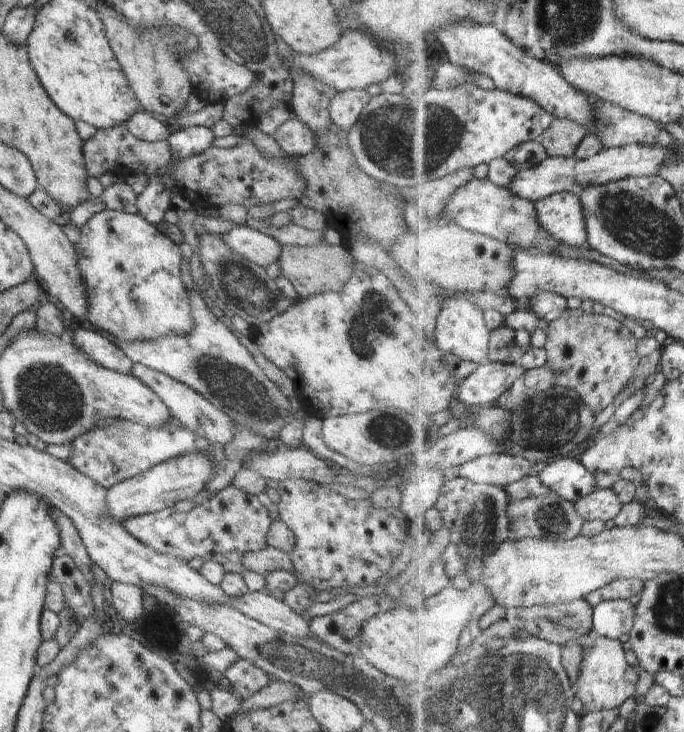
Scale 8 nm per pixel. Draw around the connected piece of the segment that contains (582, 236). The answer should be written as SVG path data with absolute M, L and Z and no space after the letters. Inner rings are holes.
M571 192L553 194L536 202L541 223L561 243L588 247L589 230L583 200Z

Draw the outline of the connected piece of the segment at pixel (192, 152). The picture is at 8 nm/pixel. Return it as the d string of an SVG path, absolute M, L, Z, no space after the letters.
M193 126L170 134L167 138L175 159L185 159L204 153L213 144L215 134L211 128Z

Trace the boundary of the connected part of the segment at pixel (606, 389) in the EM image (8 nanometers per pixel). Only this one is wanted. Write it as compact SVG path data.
M566 309L566 312L555 321L549 323L546 330L545 347L549 354L550 368L559 372L557 384L577 390L581 398L586 401L597 413L606 406L614 403L635 372L639 370L643 358L639 353L639 338L626 326L626 323L617 321L608 315L586 313L583 309Z

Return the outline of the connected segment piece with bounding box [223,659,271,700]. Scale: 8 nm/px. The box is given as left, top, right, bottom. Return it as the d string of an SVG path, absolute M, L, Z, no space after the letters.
M238 659L223 672L223 675L243 700L254 696L271 682L261 668L246 659Z

